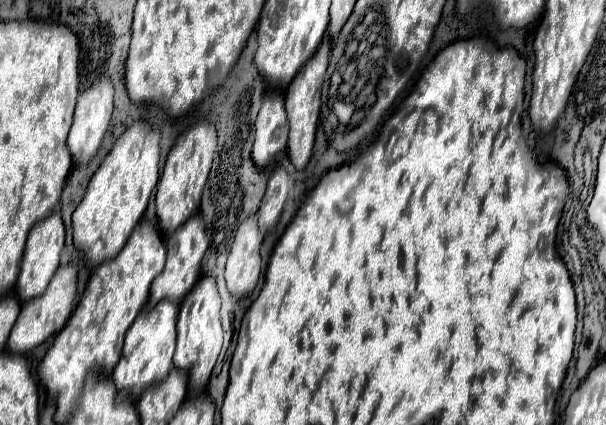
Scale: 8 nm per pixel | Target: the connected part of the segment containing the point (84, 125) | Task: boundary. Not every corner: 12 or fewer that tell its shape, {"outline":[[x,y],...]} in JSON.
{"outline":[[108,76],[78,96],[68,150],[88,164],[108,130],[114,88]]}

